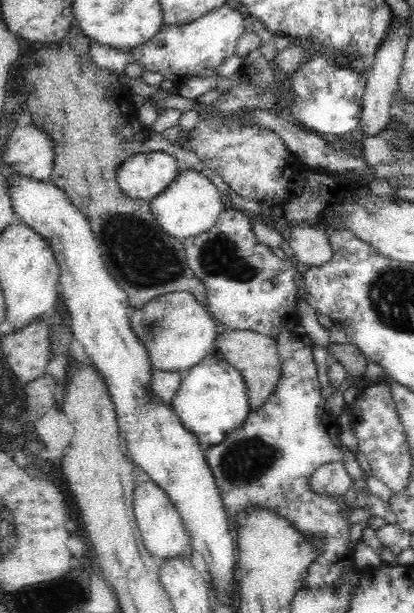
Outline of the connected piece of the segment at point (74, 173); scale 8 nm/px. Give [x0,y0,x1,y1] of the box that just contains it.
[22,25,206,307]

